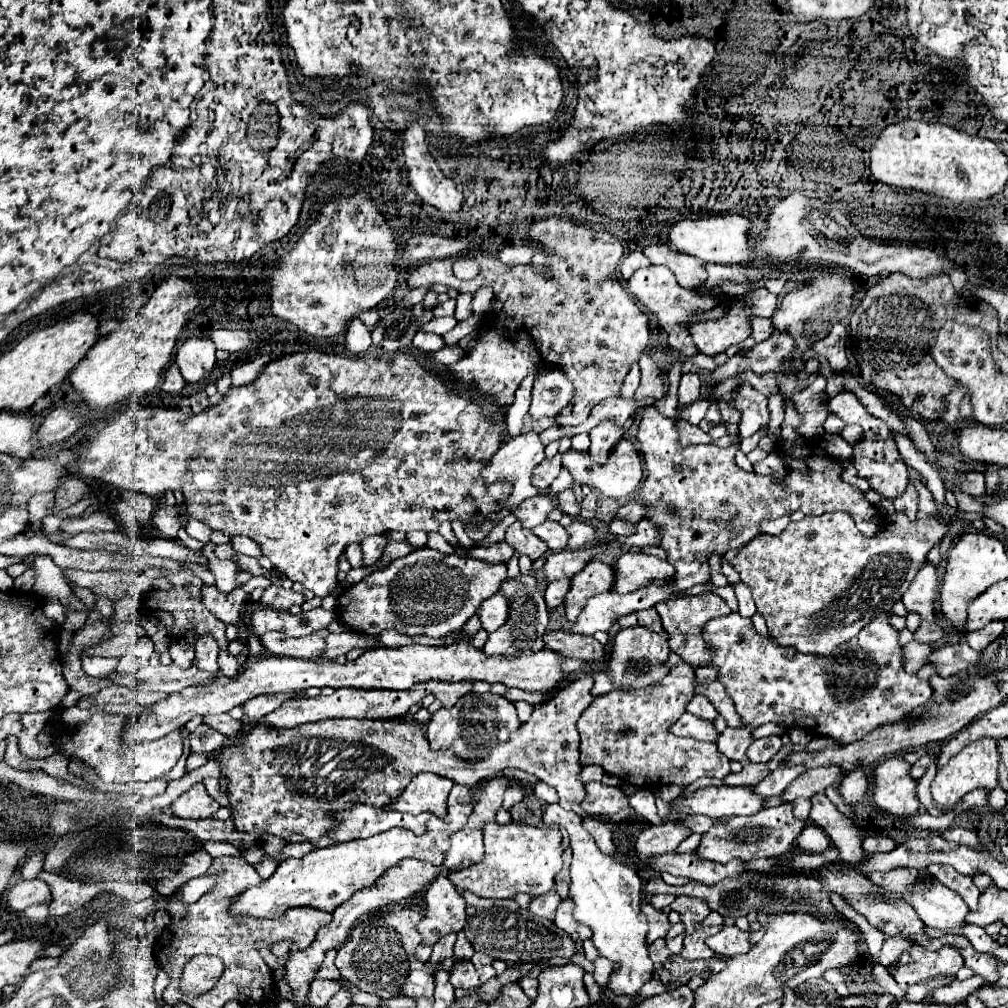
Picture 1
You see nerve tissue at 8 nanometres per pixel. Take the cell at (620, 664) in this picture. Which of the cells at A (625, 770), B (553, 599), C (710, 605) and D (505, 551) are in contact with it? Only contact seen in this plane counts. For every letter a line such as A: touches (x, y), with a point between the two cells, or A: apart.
A: touches (649, 684)
B: apart
C: touches (668, 643)
D: apart

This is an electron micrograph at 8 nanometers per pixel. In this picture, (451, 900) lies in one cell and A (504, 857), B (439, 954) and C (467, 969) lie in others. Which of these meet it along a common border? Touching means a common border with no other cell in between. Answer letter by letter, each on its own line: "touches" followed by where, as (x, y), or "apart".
A: touches (452, 883)
B: touches (442, 937)
C: apart

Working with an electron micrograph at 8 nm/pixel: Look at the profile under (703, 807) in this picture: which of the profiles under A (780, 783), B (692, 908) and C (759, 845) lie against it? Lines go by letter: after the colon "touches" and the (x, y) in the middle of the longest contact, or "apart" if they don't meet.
A: touches (757, 793)
B: apart
C: touches (746, 815)

